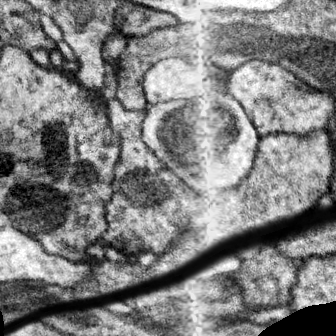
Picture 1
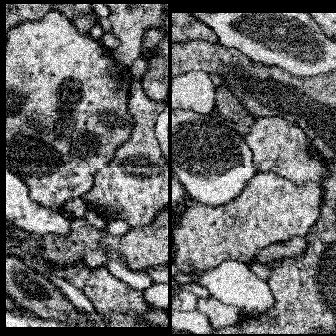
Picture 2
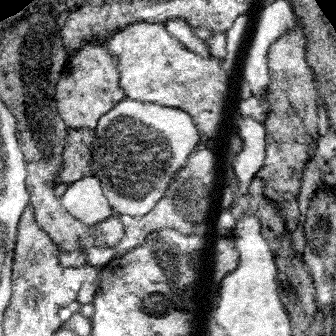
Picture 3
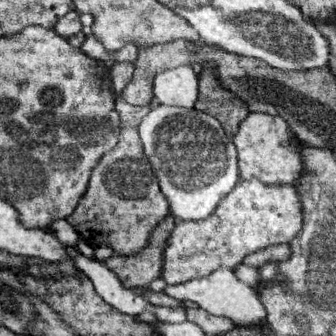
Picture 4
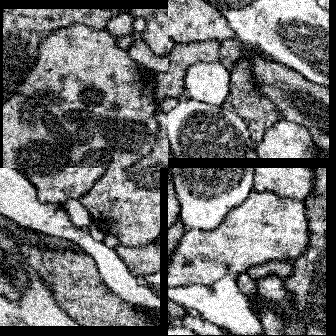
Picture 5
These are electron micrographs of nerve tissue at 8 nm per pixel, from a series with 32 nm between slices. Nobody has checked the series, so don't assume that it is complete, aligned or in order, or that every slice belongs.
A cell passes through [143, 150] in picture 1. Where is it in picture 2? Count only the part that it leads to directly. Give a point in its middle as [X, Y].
[140, 179]

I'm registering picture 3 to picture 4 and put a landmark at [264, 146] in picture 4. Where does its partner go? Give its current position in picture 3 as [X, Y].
[86, 94]

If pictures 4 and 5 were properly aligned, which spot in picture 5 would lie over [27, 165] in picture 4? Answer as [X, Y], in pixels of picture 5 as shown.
[59, 161]

